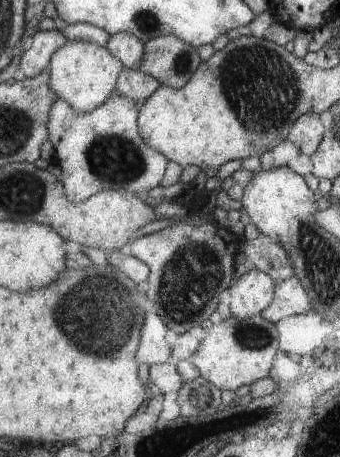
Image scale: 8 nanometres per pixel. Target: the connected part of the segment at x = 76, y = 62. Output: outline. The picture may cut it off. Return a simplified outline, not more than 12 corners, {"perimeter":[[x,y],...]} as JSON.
{"perimeter":[[67,41],[48,86],[78,113],[96,109],[123,64],[105,47]]}

